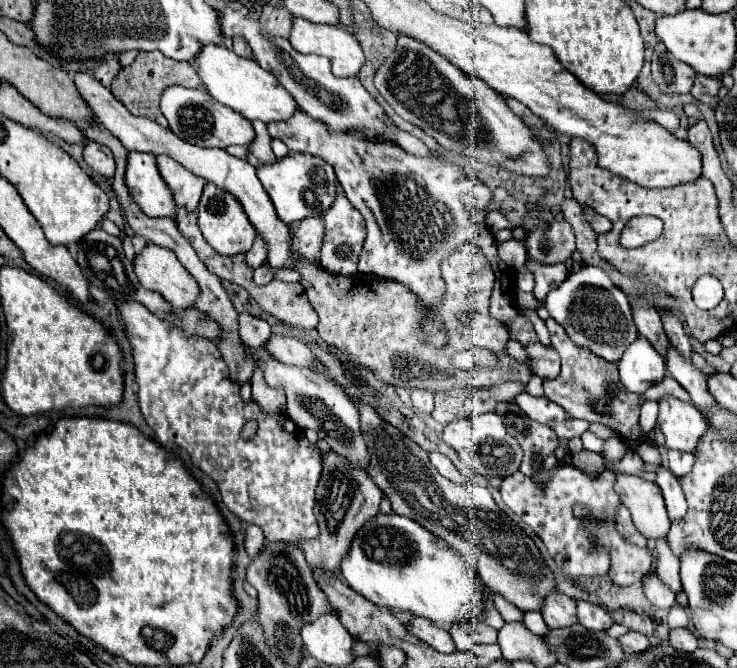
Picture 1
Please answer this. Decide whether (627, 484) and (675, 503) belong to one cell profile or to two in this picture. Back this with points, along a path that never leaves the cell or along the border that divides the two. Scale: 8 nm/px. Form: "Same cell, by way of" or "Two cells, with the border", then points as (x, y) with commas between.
Two cells, with the border (655, 482), (661, 489), (665, 501), (665, 506), (669, 515), (669, 520), (671, 520)

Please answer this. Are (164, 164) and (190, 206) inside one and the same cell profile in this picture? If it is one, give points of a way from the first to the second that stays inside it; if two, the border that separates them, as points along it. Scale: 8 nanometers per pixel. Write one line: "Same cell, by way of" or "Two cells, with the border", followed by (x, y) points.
Same cell, by way of (188, 185)

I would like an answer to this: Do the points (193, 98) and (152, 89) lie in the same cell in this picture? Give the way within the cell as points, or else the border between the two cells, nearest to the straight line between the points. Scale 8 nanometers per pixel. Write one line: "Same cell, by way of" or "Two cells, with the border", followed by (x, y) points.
Two cells, with the border (169, 128), (167, 119), (164, 117), (159, 106), (164, 89), (171, 86), (203, 88)

